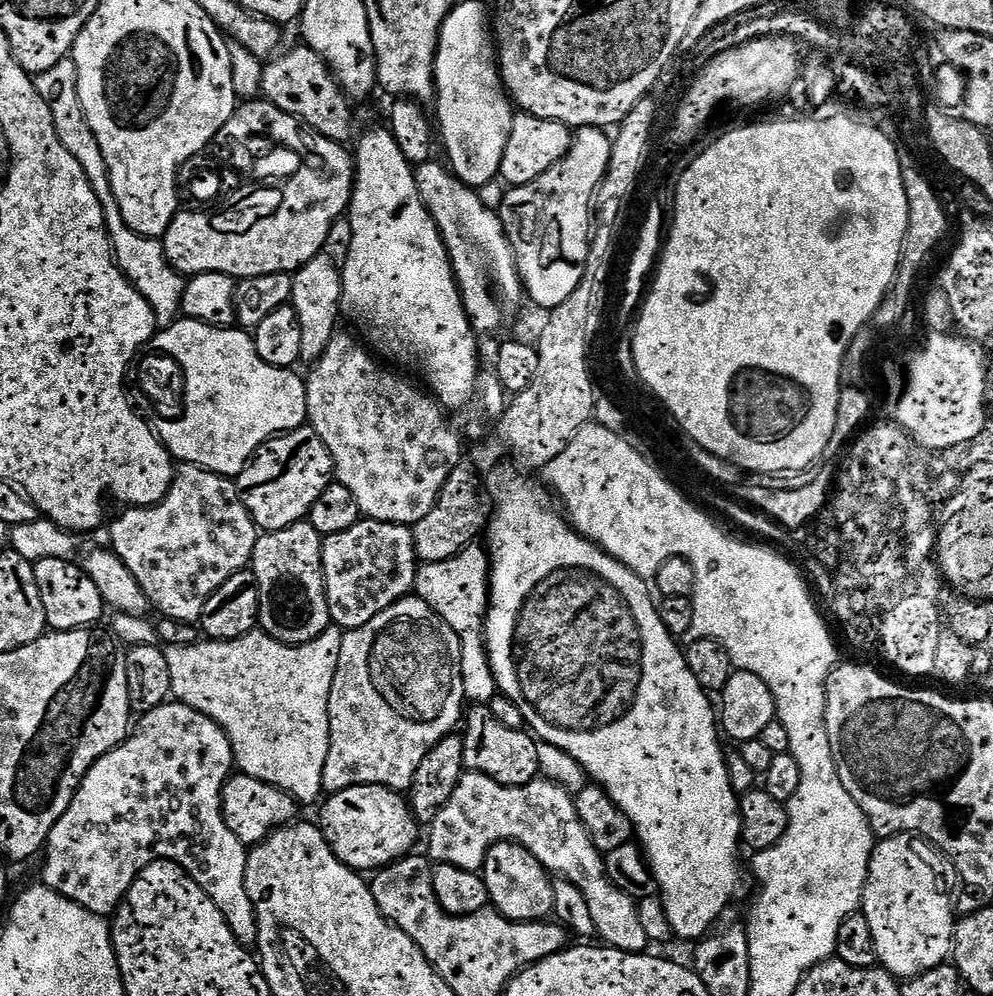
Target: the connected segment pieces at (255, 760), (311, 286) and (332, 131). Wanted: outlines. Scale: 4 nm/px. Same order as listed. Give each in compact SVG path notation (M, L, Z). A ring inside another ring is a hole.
M329 626L314 642L290 645L257 630L233 640L205 639L204 644L167 645L164 653L166 662L170 662L172 696L206 714L228 735L232 759L243 775L289 792L301 805L312 804L324 792L322 774L330 750L330 686L334 686L344 633L343 628Z
M323 254L310 258L292 277L294 290L292 291L292 302L290 307L298 314L298 326L302 326L302 354L301 361L315 362L326 350L326 346L336 337L338 325L342 320L342 309L340 299L344 293L344 278L341 265L330 262L330 258Z
M299 47L290 49L285 56L277 55L264 64L263 99L276 104L284 115L293 116L318 134L331 140L348 142L352 136L353 101L336 81L335 76L328 69L327 62L313 48Z

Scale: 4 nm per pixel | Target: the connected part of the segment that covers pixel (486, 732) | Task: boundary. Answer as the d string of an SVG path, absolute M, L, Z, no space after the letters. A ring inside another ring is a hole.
M486 706L469 707L463 728L464 767L467 771L481 772L494 778L494 782L506 786L529 784L540 776L538 743L527 731L519 732L510 730L510 726L502 726L502 722L498 722L498 718L494 718L494 714Z

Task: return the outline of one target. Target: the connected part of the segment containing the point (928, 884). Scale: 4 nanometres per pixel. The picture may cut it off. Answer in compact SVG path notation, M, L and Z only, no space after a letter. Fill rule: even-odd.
M897 834L883 837L872 849L868 877L864 887L862 911L866 922L870 922L870 934L874 934L876 959L879 967L899 978L909 980L931 968L937 968L952 955L952 939L958 919L954 911L953 897L948 897L948 884L940 880L940 872L949 871L950 865L937 849L923 836Z

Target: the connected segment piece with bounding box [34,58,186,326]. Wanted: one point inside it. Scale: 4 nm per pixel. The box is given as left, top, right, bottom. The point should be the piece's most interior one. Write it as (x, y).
(142, 258)

